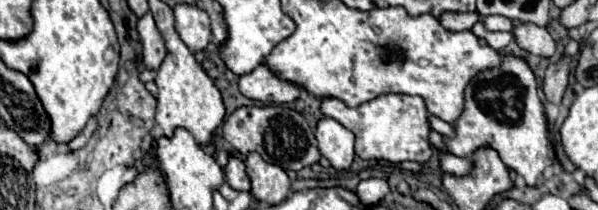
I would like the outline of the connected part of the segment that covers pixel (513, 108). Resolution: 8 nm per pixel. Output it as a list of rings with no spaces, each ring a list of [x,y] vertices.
[[[499,52],[499,54],[501,54],[501,64],[497,68],[487,68],[487,70],[479,72],[467,84],[463,112],[451,124],[455,128],[455,136],[443,138],[443,144],[445,144],[447,152],[451,152],[455,156],[471,156],[477,148],[491,146],[499,152],[499,156],[507,168],[521,174],[529,186],[535,186],[539,182],[539,178],[543,176],[543,170],[549,164],[553,164],[553,150],[551,150],[551,144],[547,138],[547,118],[545,118],[543,104],[537,96],[537,78],[531,72],[525,58],[513,56],[509,52]]]

